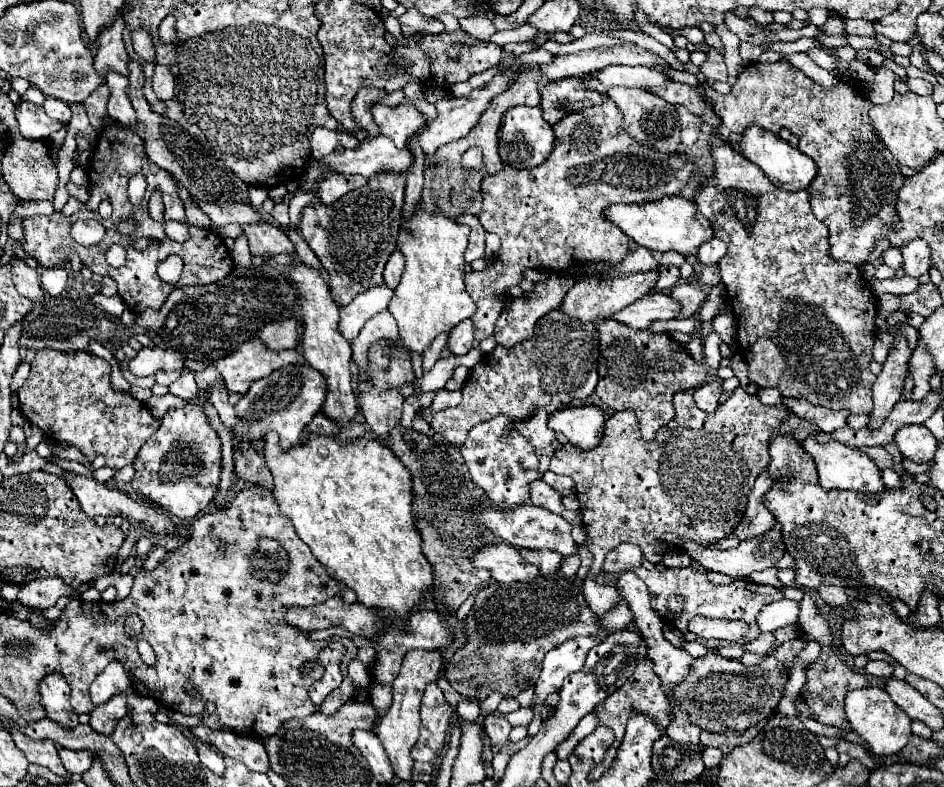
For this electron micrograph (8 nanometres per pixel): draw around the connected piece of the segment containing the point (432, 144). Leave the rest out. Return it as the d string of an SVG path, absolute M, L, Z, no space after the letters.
M497 75L497 77L493 77L487 85L475 89L475 91L473 91L471 95L467 95L467 97L459 97L459 99L441 99L441 101L437 101L437 103L435 103L437 113L439 113L437 119L429 121L427 127L425 127L419 135L415 135L415 139L417 139L417 143L421 145L423 153L425 153L425 155L433 155L433 153L437 151L437 147L465 137L465 135L477 125L481 113L483 113L483 111L487 109L487 105L489 105L489 99L493 99L493 97L499 95L499 93L503 93L503 91L509 87L511 81L513 81L513 77L509 77L509 75Z

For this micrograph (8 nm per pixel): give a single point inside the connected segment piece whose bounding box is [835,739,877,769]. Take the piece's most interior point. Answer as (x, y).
(847, 750)

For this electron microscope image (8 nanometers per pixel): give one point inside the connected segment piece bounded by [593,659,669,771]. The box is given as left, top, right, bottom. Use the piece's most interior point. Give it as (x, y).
(642, 693)

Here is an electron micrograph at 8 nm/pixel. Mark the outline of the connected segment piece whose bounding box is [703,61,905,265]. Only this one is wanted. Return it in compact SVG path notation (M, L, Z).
M777 61L745 67L737 77L737 85L733 85L731 93L727 95L721 95L711 87L703 87L703 95L719 117L721 125L731 133L743 133L749 125L759 125L771 133L779 133L785 127L795 137L799 137L799 149L815 159L815 163L819 165L819 177L807 191L815 217L829 227L829 255L833 259L863 265L869 253L875 249L877 241L889 237L889 227L897 223L895 203L905 175L901 173L901 165L897 163L897 159L893 159L885 143L877 139L877 131L873 131L869 119L869 109L873 107L873 103L859 85L839 81L835 87L825 89L817 81L807 77L799 67L793 67L787 61Z

